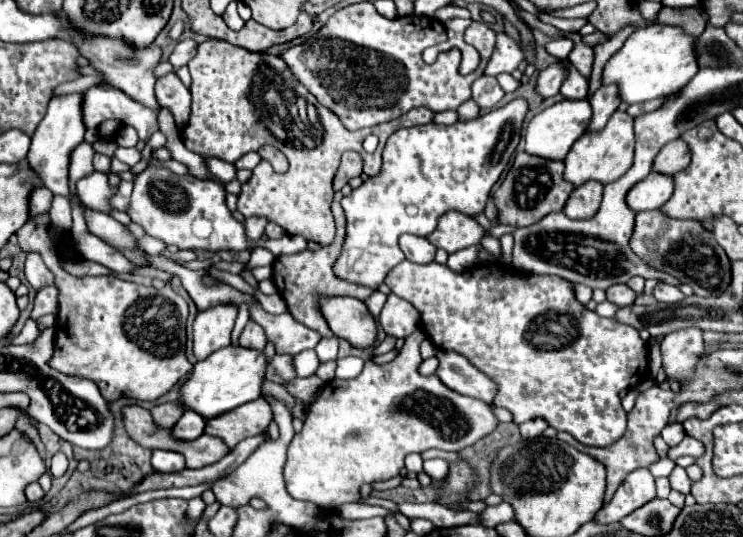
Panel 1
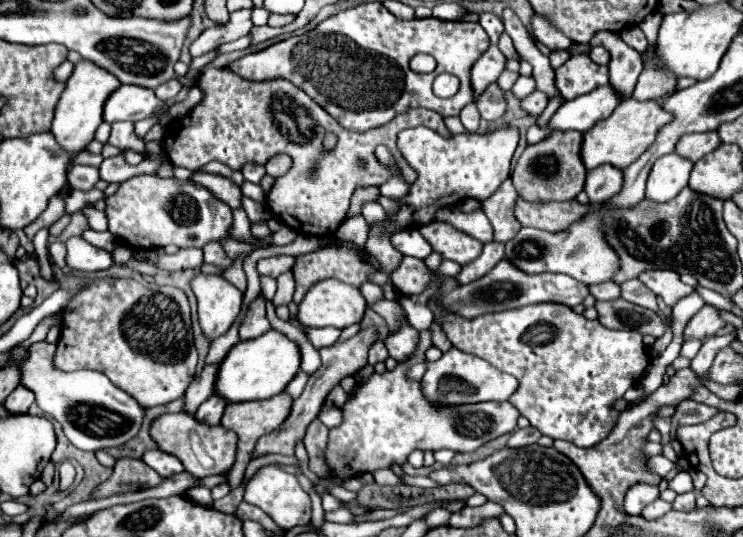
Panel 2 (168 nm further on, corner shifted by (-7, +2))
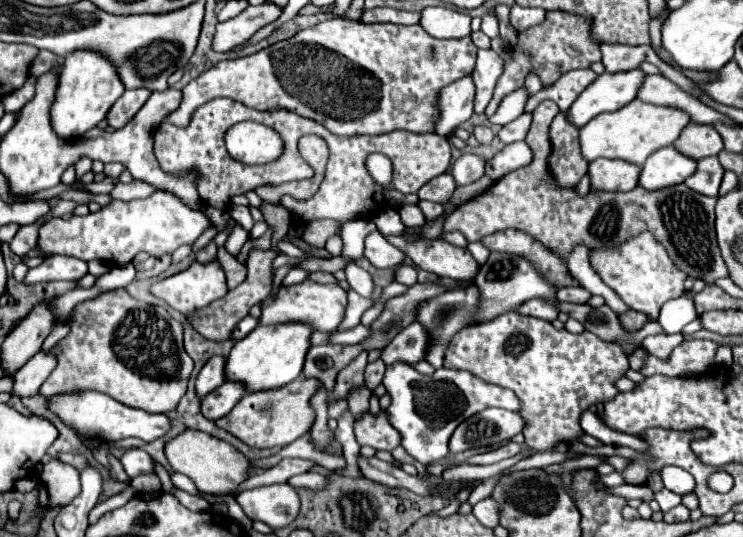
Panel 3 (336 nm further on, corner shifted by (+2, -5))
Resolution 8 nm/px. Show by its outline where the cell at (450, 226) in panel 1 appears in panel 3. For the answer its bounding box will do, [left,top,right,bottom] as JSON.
[385,237,479,281]

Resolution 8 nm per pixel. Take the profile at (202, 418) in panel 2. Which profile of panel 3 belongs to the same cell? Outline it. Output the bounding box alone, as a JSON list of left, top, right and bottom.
[201,381,245,421]

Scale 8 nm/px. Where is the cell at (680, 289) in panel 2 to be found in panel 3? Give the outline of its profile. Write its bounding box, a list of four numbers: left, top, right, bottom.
[589,231,687,319]

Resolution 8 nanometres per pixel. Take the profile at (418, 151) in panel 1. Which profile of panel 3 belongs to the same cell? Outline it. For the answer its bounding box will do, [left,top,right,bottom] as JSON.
[451,155,485,185]

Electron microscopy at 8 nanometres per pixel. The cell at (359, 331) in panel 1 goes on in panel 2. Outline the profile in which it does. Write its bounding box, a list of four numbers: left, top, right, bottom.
[296,280,366,328]

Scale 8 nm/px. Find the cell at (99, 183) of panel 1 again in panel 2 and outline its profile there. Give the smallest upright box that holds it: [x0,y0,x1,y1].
[67,164,100,192]

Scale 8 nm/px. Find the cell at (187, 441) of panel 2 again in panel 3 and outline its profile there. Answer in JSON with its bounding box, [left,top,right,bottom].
[165,429,251,495]

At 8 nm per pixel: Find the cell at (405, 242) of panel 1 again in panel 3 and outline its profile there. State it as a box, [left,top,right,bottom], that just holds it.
[363,231,405,269]

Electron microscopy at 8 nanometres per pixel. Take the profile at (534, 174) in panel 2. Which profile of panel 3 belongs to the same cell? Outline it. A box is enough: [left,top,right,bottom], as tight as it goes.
[549,113,589,187]

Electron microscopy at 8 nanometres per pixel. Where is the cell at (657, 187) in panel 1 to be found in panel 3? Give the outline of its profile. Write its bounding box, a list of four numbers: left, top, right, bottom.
[639,147,697,191]

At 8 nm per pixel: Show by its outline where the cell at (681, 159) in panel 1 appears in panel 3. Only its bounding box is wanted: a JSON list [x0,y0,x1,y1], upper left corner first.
[673,123,723,159]

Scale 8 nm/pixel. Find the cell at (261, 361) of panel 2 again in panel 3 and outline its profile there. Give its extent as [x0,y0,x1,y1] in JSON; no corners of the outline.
[225,323,313,391]

